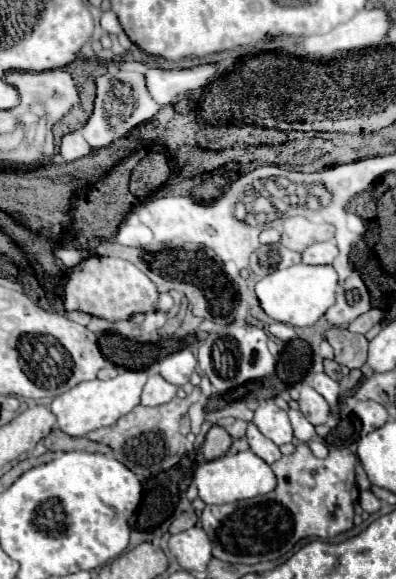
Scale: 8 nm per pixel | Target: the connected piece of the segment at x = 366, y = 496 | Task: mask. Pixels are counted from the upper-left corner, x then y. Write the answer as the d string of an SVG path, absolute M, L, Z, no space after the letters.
M362 491L358 501L360 501L360 507L362 507L366 513L374 513L374 511L380 509L380 501L374 497L372 491Z

